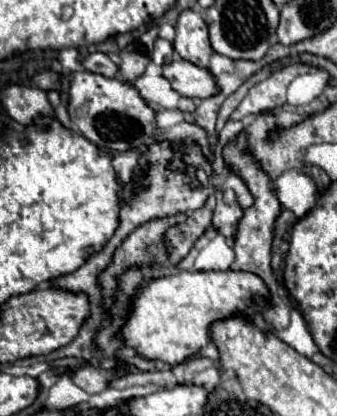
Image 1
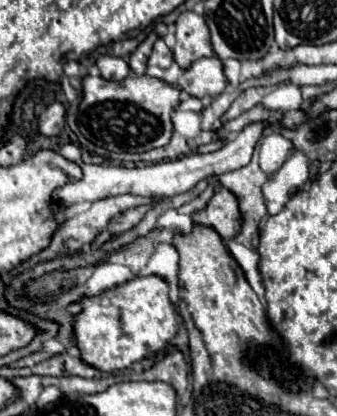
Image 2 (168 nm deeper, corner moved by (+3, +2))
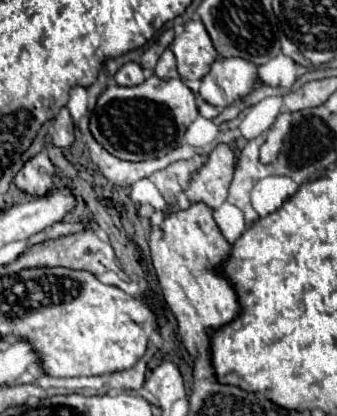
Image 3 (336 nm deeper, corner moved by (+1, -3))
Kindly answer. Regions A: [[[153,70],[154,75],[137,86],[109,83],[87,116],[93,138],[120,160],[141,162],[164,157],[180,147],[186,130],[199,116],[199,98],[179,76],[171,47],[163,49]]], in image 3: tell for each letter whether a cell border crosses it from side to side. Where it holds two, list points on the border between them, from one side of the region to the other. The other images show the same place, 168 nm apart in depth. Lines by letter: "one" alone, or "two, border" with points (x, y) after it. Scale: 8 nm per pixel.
A: two, border (154, 75), (164, 80), (179, 77)

